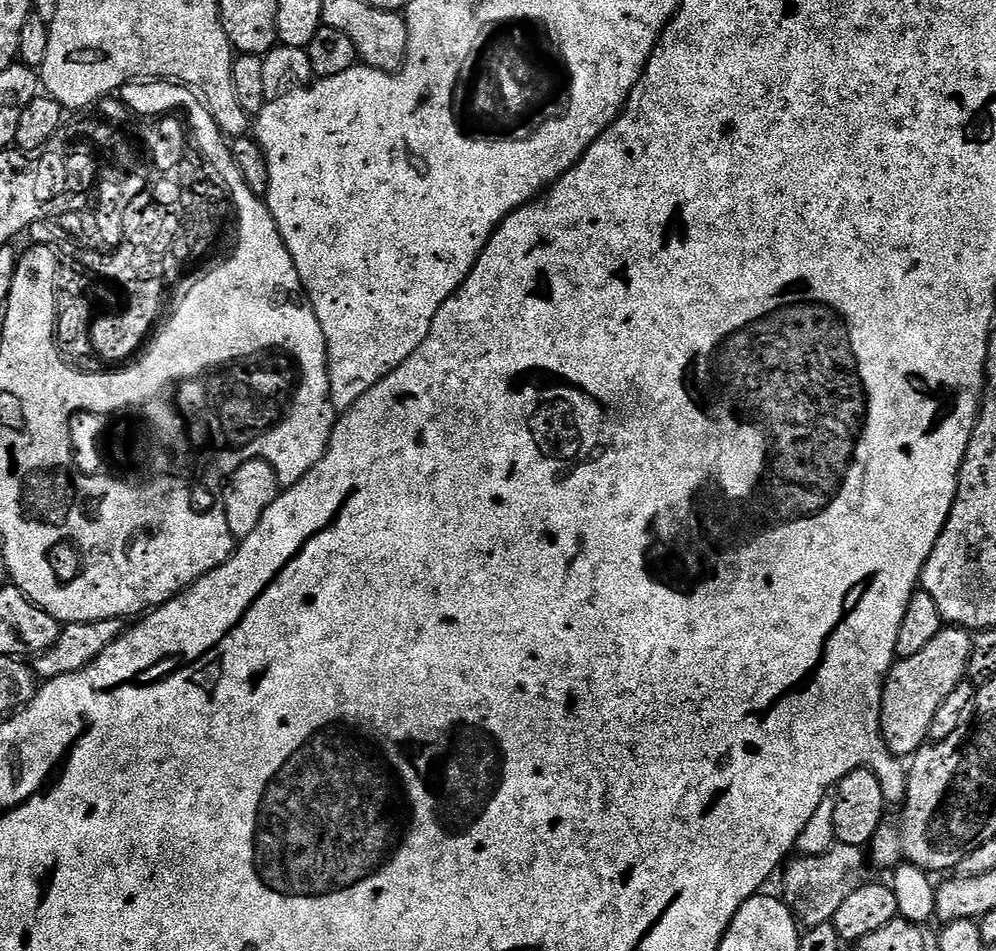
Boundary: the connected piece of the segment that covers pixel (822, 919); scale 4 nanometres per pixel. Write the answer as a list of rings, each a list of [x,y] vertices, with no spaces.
[[[836,843],[822,855],[798,856],[783,869],[782,891],[785,903],[797,921],[807,929],[831,923],[846,898],[865,883],[864,870],[868,867],[865,851],[846,843]]]

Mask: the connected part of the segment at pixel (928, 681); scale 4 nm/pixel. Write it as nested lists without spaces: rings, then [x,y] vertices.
[[[945,626],[941,628],[938,638],[933,638],[919,654],[914,654],[914,658],[897,659],[893,663],[892,669],[884,679],[884,697],[880,707],[880,733],[884,735],[888,749],[896,756],[911,758],[916,755],[916,751],[924,747],[928,740],[930,722],[934,722],[934,714],[938,710],[938,706],[942,706],[946,694],[950,694],[950,690],[954,690],[954,686],[965,683],[971,645],[971,635],[965,629]]]

